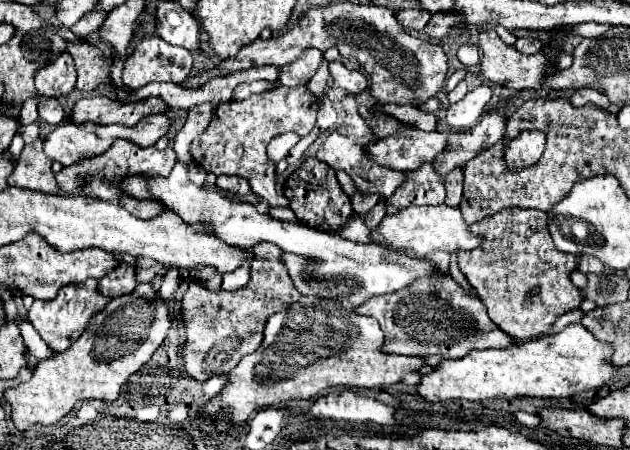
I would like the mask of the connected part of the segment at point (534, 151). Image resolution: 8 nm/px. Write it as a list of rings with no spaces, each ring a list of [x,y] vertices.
[[[528,130],[516,136],[516,140],[512,140],[504,152],[510,170],[520,170],[536,164],[544,152],[544,142],[546,136],[538,130]]]

